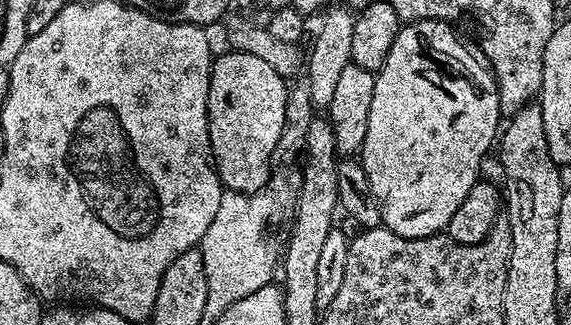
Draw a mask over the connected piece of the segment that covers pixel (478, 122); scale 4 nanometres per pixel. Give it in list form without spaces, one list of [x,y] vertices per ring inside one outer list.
[[[437,18],[400,25],[385,64],[375,74],[373,104],[369,104],[369,128],[365,132],[361,161],[381,208],[382,225],[397,232],[397,236],[428,238],[446,231],[453,212],[457,212],[469,188],[480,181],[483,157],[490,150],[492,153],[501,130],[495,74],[486,58],[477,56],[476,47],[474,50],[466,46],[462,36],[451,26],[454,25],[450,21]]]

